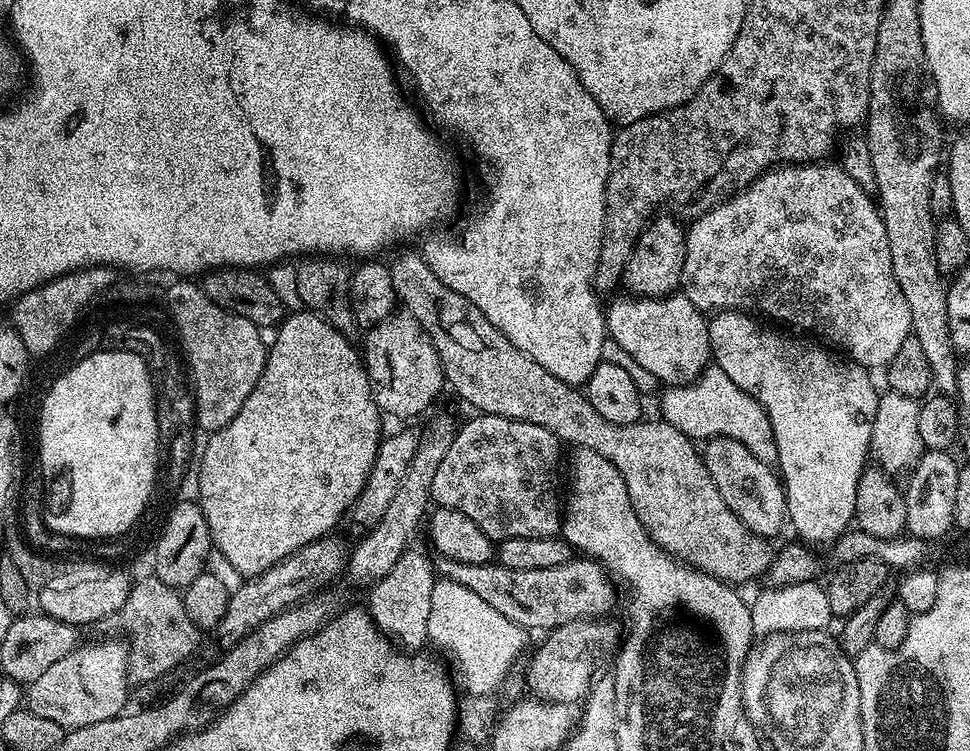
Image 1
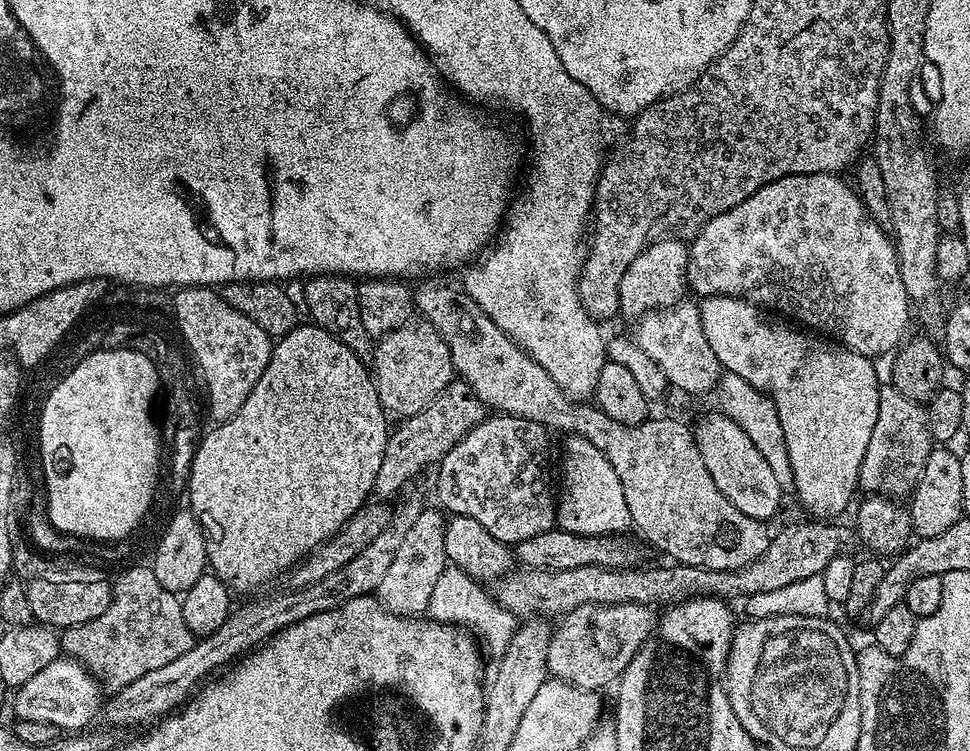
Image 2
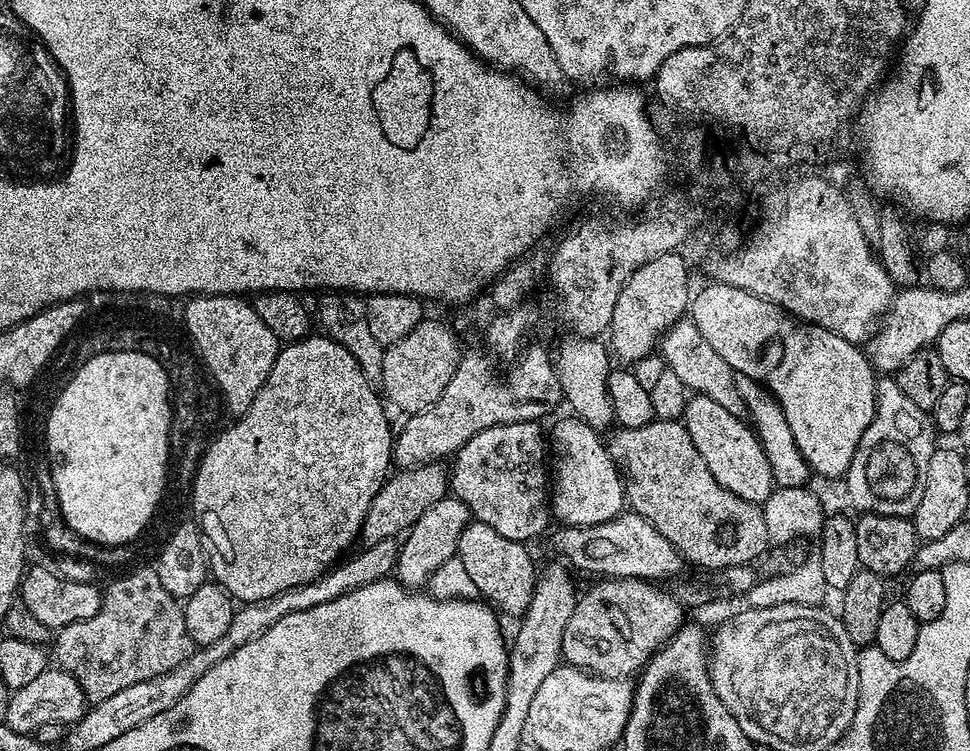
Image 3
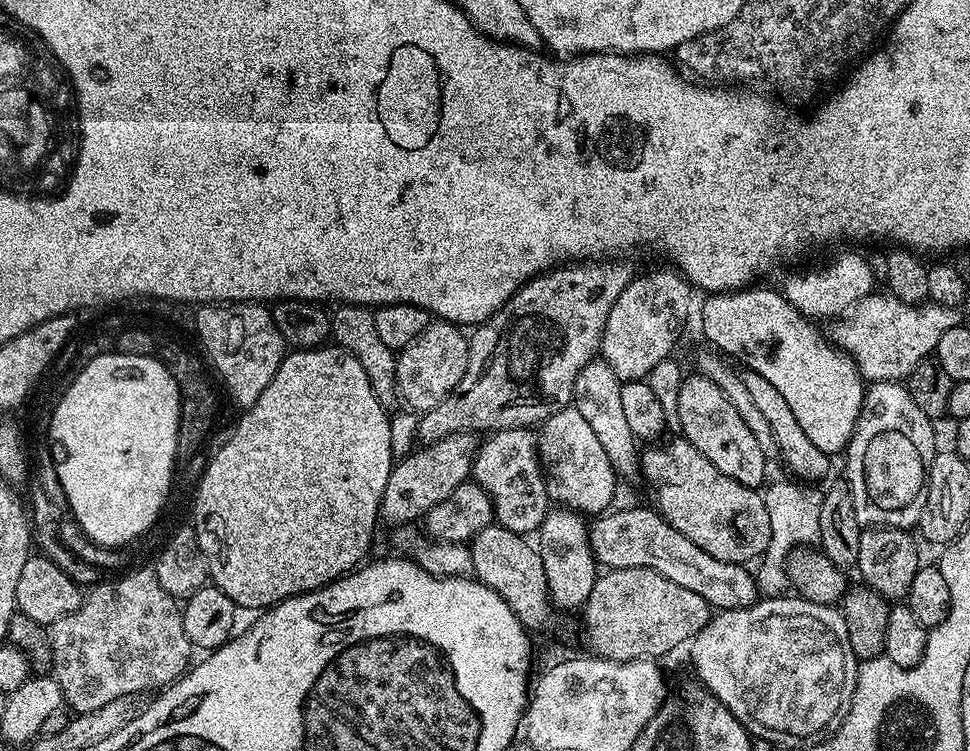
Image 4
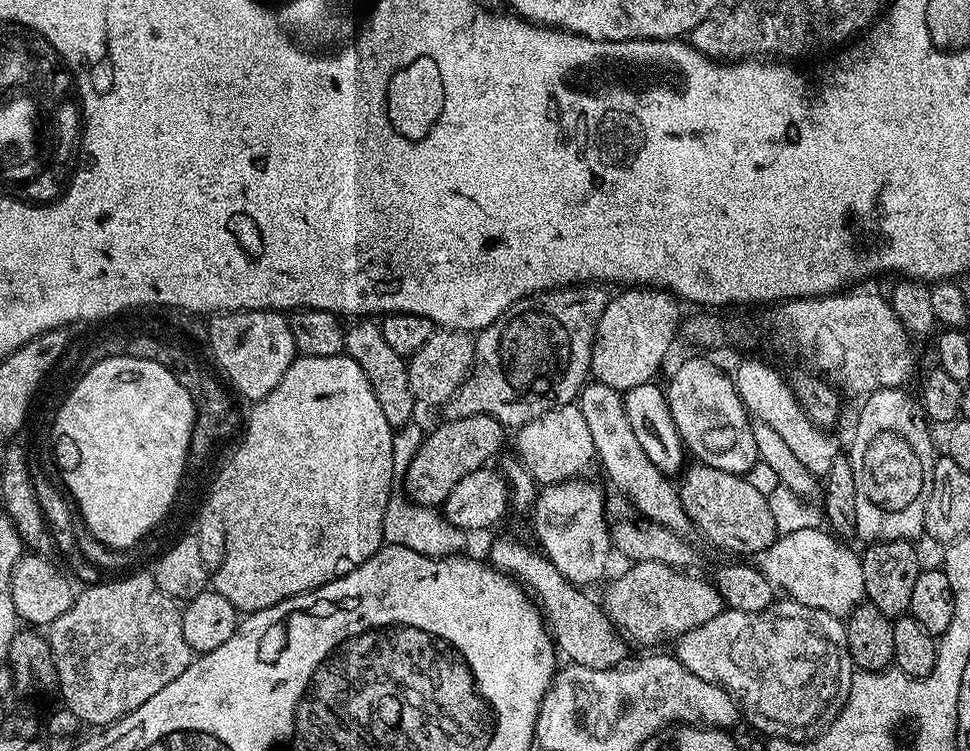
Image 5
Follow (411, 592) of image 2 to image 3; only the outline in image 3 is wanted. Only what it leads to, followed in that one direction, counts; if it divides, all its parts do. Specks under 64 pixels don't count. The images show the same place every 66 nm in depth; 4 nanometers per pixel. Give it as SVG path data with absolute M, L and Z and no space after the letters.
M453 494L443 496L418 522L414 522L403 537L396 553L396 566L394 569L395 579L399 580L406 588L420 590L427 585L429 576L447 559L457 555L456 544L459 542L459 535L470 521L470 513L467 505Z

